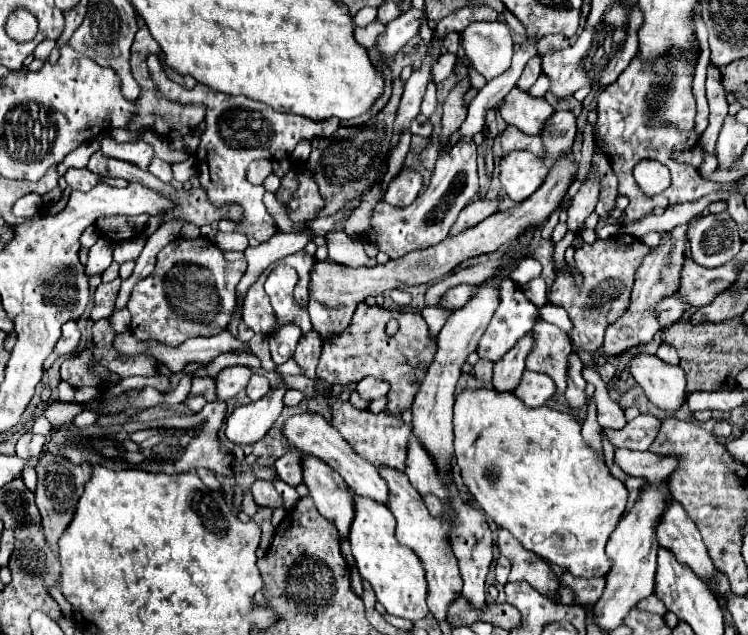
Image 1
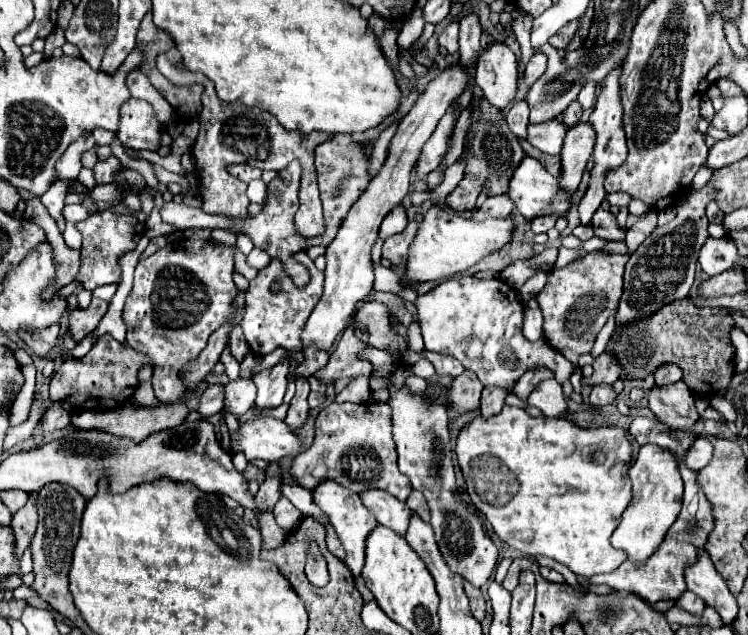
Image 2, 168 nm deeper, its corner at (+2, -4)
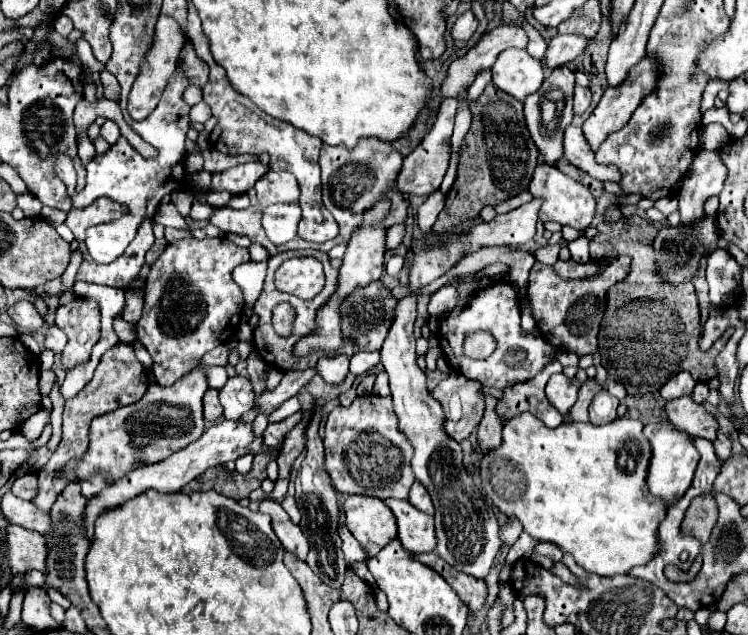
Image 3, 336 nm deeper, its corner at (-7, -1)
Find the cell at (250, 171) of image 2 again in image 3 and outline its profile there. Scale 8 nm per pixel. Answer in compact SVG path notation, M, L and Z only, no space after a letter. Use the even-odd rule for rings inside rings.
M212 148L204 150L202 156L204 156L204 170L208 170L208 172L220 172L220 170L228 170L232 166L238 166L238 164L244 164L250 160L258 160L256 156L250 156L250 154L228 156L228 154L222 154L222 152L212 150Z

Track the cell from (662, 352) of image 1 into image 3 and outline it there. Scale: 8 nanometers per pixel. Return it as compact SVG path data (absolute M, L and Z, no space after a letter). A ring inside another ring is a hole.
M680 372L676 374L660 392L660 396L670 402L670 400L676 400L678 396L690 396L692 394L692 388L696 386L694 378L688 374L688 372Z

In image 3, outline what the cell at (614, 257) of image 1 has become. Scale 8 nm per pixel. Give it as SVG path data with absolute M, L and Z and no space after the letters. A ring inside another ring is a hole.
M536 262L530 270L530 278L528 278L528 300L532 302L532 316L540 328L540 332L544 336L550 334L550 344L558 350L570 350L578 356L584 354L594 354L598 350L598 330L600 330L600 320L604 316L606 310L606 290L608 284L602 280L600 274L586 278L586 280L562 280L554 274L552 266L540 264Z

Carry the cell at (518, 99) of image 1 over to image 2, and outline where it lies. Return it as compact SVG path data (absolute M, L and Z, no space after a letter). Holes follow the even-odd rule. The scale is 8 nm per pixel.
M551 119L549 123L529 123L527 127L527 141L537 147L543 153L549 155L559 155L563 139L565 139L565 129L561 125L561 121Z

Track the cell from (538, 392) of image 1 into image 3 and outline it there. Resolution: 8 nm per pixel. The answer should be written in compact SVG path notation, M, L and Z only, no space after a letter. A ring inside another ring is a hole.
M554 374L548 384L546 384L546 396L552 402L552 406L566 416L568 410L574 406L576 398L578 398L578 390L580 390L582 382L578 378L566 378L564 374Z

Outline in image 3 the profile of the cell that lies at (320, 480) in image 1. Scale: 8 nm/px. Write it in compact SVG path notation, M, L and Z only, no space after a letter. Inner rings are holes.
M352 494L344 500L344 514L348 530L368 552L368 558L398 536L394 514L378 498Z

